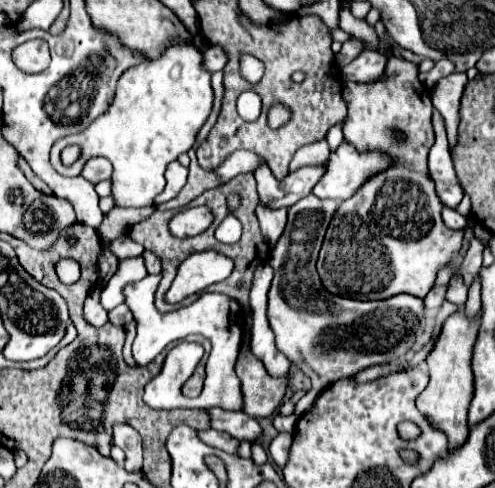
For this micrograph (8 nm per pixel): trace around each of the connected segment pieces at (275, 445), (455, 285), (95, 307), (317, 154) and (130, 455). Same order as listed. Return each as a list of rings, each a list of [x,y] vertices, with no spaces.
[[[280,432],[273,439],[269,446],[269,452],[275,464],[280,467],[286,464],[292,442],[293,434],[288,432]]]
[[[456,274],[456,276],[450,280],[450,284],[448,284],[446,300],[452,302],[452,304],[456,304],[456,306],[464,306],[464,302],[466,302],[466,294],[468,294],[468,290],[466,290],[466,286],[464,286],[460,274]]]
[[[96,286],[84,304],[84,318],[92,324],[92,326],[104,326],[108,322],[108,310],[104,310],[104,306],[100,304],[100,286]]]
[[[320,140],[320,142],[316,142],[316,144],[306,144],[306,146],[302,146],[302,148],[296,152],[296,156],[294,156],[292,164],[290,164],[290,172],[298,170],[300,166],[326,162],[328,156],[330,156],[330,148],[328,148],[328,142],[326,142],[326,140]]]
[[[114,424],[114,444],[120,446],[126,454],[124,468],[128,472],[139,472],[143,466],[142,438],[128,424]]]

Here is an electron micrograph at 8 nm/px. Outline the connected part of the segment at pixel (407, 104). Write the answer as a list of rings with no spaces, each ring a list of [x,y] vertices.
[[[391,56],[385,68],[386,78],[372,84],[346,82],[344,100],[348,104],[348,118],[344,124],[344,140],[352,142],[358,150],[384,150],[392,152],[398,164],[384,174],[366,182],[350,200],[344,200],[332,216],[326,230],[326,238],[320,250],[318,274],[328,292],[356,298],[356,300],[384,300],[396,294],[412,294],[416,298],[426,298],[434,288],[436,274],[444,268],[452,256],[462,248],[464,230],[452,230],[442,222],[442,204],[436,196],[434,182],[426,174],[426,156],[434,144],[432,130],[432,100],[430,90],[418,80],[418,66],[404,60],[402,56]]]

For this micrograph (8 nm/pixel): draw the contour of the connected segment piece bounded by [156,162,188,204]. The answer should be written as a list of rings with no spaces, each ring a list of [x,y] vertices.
[[[170,162],[166,168],[166,180],[168,180],[166,188],[162,194],[156,196],[156,204],[162,204],[162,202],[176,198],[180,194],[180,190],[184,188],[186,178],[188,178],[188,168],[184,168],[180,162]]]

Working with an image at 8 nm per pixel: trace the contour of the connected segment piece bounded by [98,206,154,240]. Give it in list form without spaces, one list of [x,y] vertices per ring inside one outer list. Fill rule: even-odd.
[[[154,206],[150,208],[114,208],[112,212],[108,212],[98,228],[102,238],[114,240],[116,236],[124,234],[126,228],[134,226],[136,222],[140,222],[140,218],[148,216],[154,212]]]

